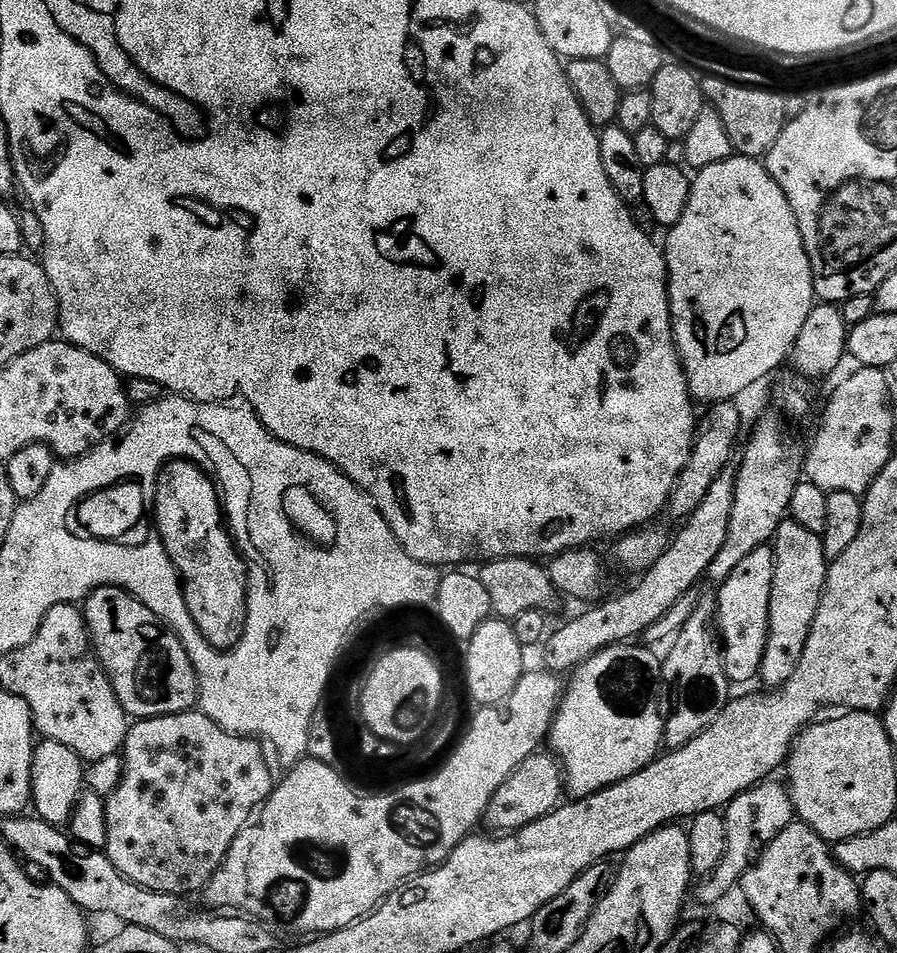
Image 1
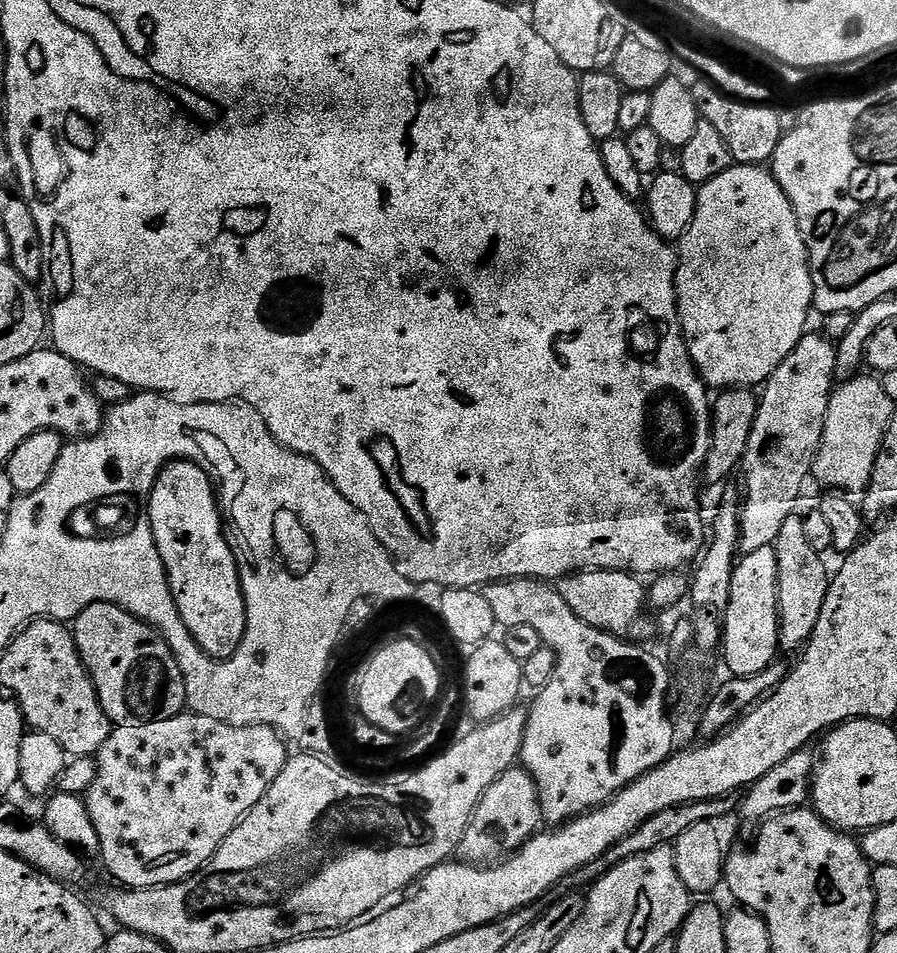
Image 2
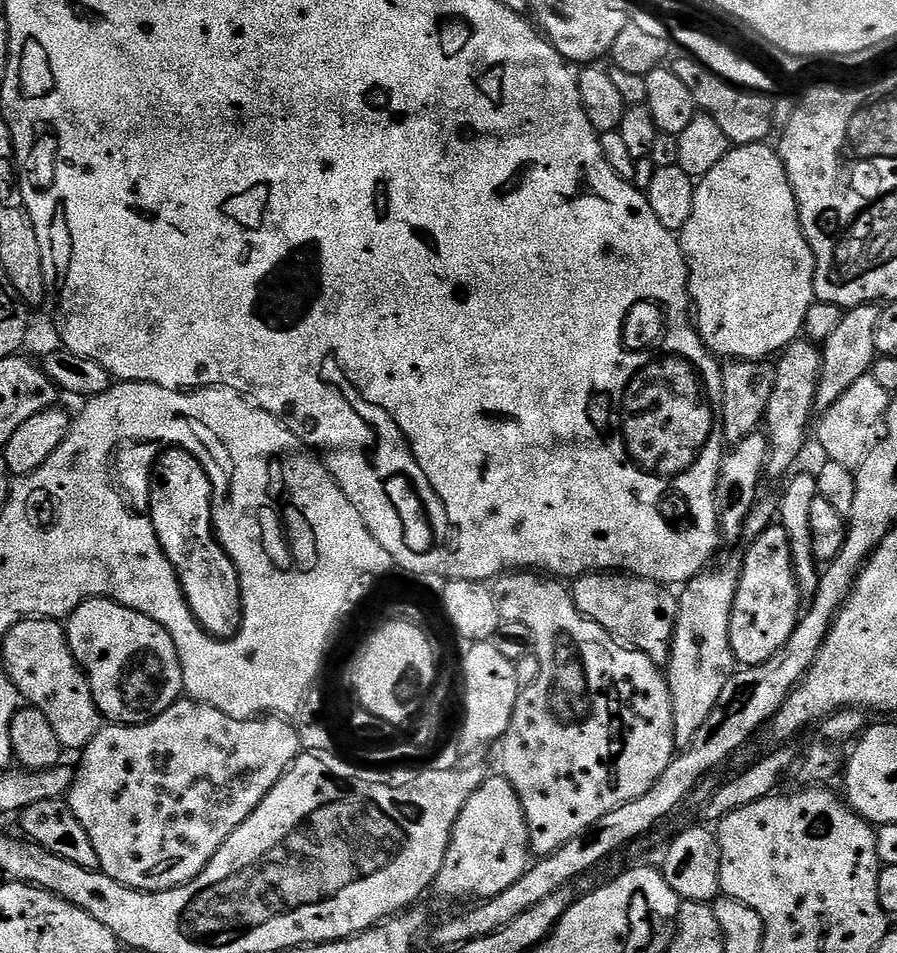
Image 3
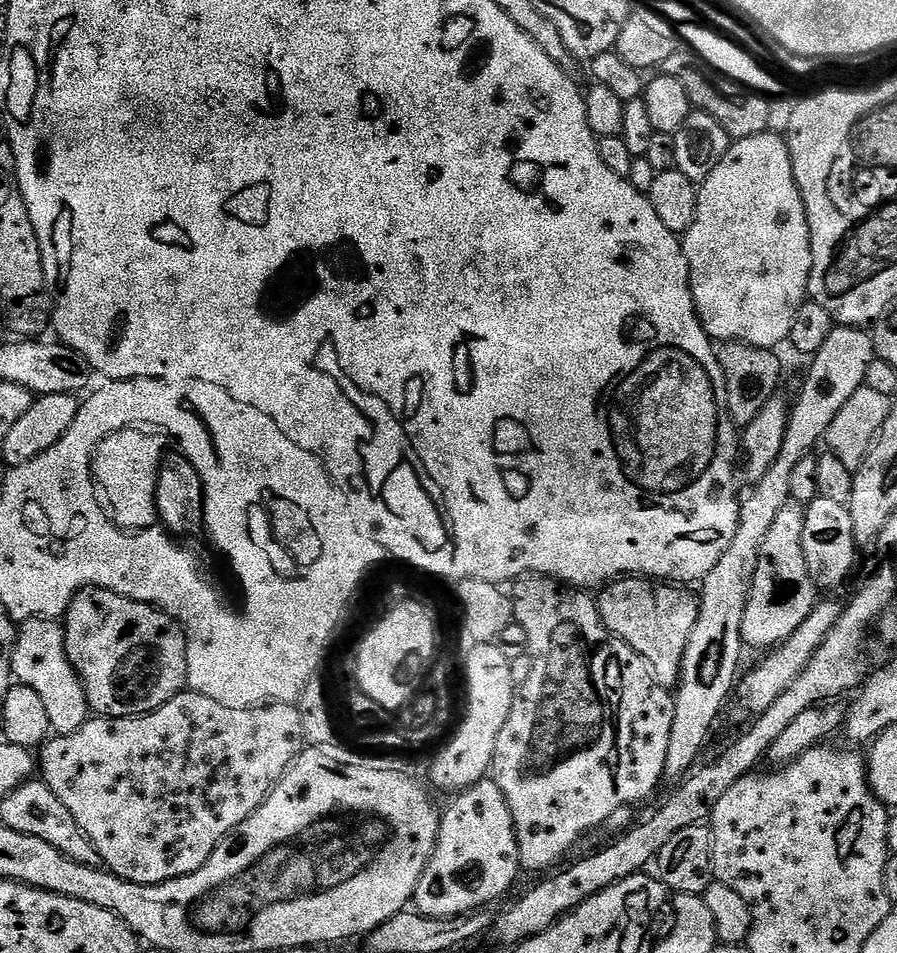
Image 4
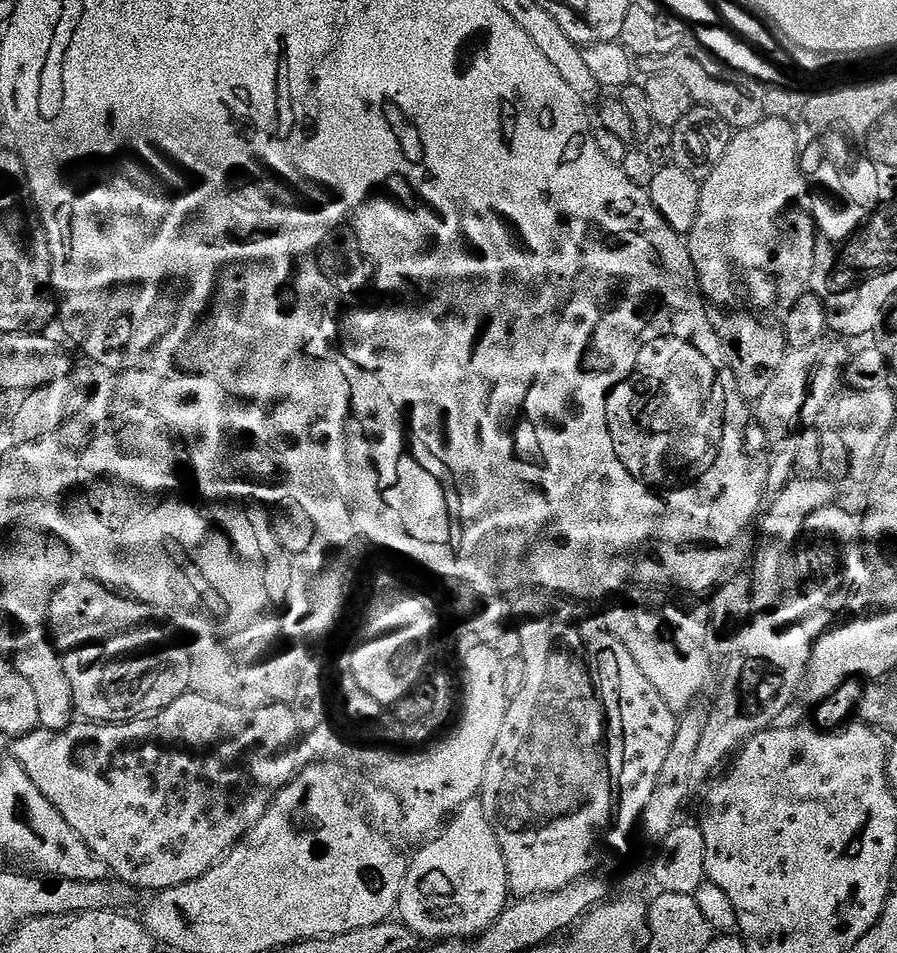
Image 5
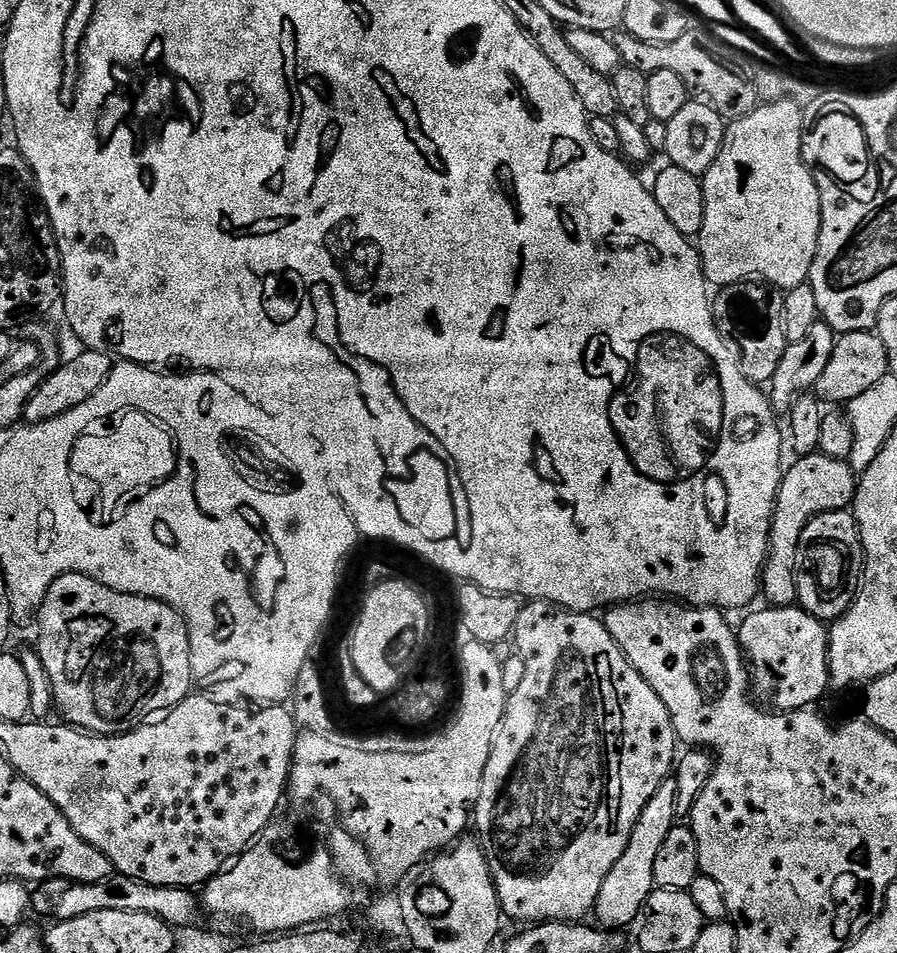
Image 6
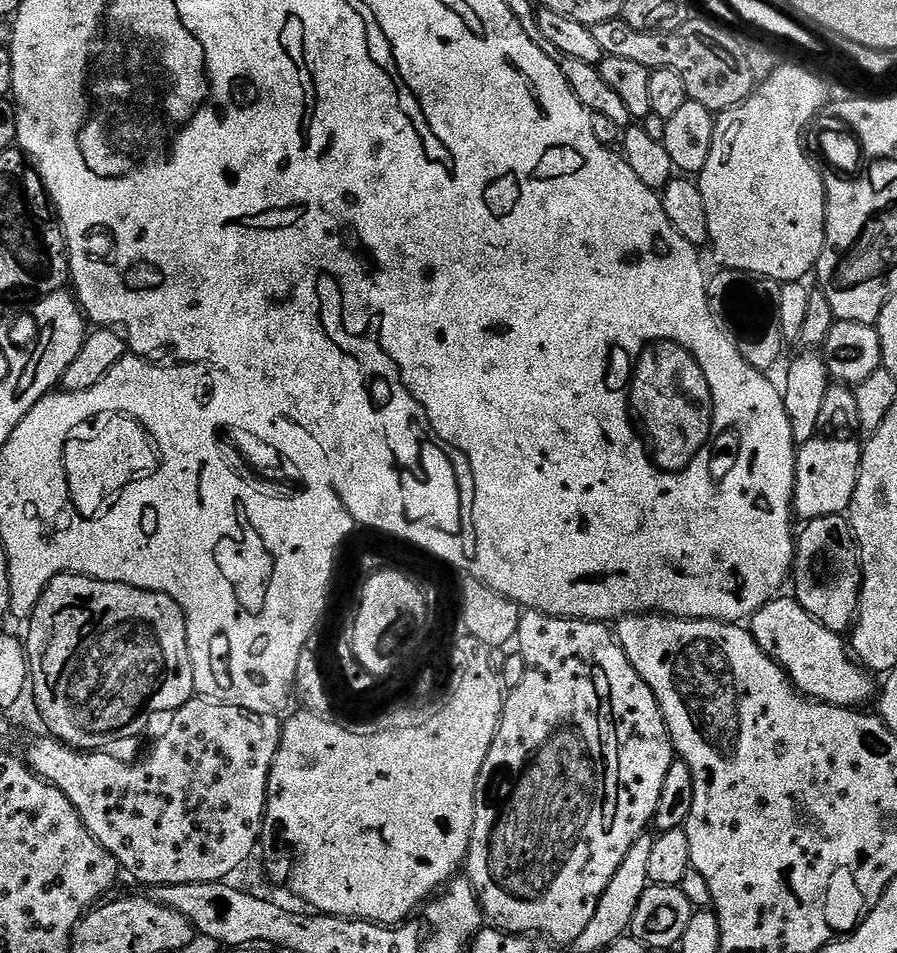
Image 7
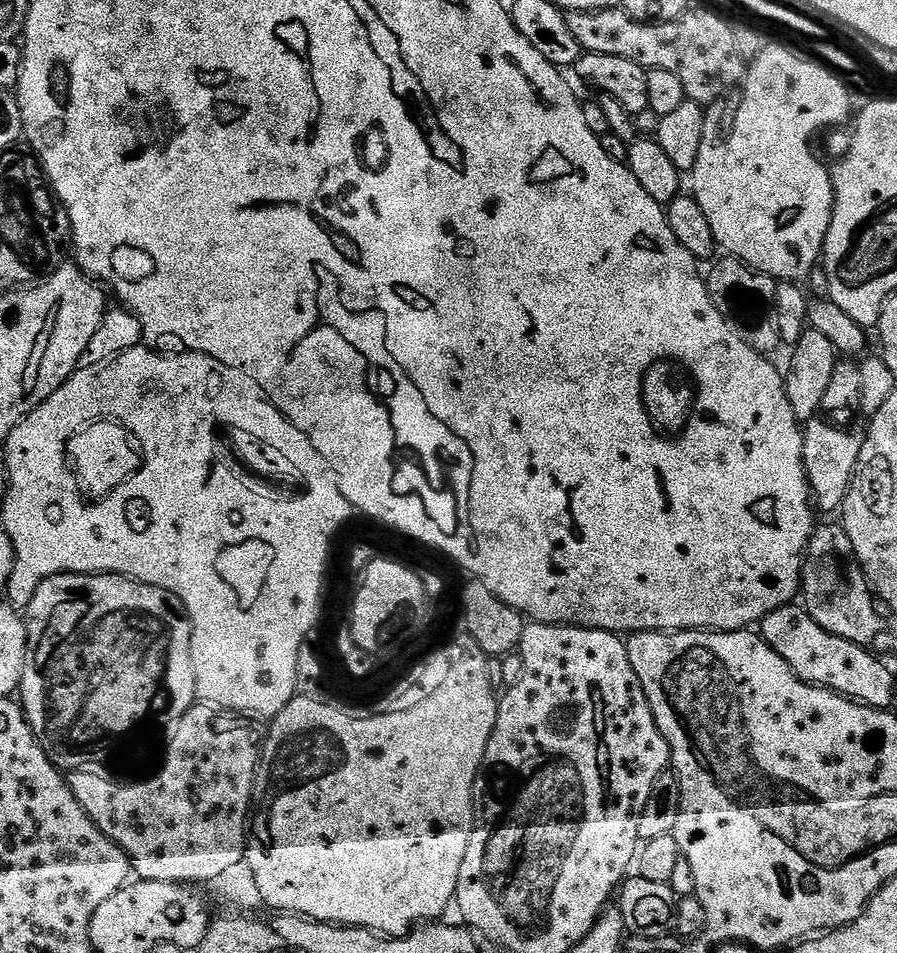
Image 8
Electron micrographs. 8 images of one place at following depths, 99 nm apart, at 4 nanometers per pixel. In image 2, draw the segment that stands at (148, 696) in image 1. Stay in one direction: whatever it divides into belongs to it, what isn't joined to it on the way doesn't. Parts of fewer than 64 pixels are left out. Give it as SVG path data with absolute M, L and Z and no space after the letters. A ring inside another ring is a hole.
M91 604L76 616L74 635L109 720L116 724L147 722L185 711L188 695L184 675L176 655L151 624L118 604Z

